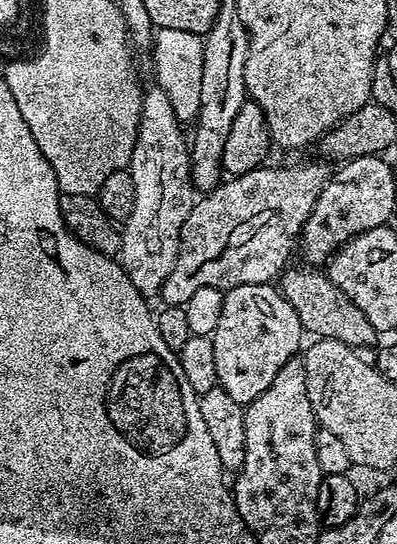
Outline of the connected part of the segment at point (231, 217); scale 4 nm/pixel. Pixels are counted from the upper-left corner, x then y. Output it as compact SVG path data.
M305 163L302 167L269 166L262 165L245 175L226 178L196 200L182 227L178 259L162 283L159 299L164 306L182 306L195 289L204 287L227 292L239 285L272 284L286 270L289 250L292 247L294 250L307 217L311 217L325 184L331 179L331 171L321 163Z

